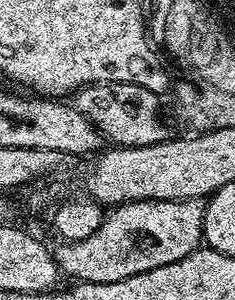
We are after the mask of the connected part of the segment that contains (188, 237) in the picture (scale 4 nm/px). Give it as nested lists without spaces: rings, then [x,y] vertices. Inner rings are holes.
[[[134,200],[112,207],[104,215],[97,234],[54,245],[56,266],[64,277],[72,276],[72,281],[81,284],[121,282],[121,278],[169,266],[204,243],[206,209],[203,200]]]

